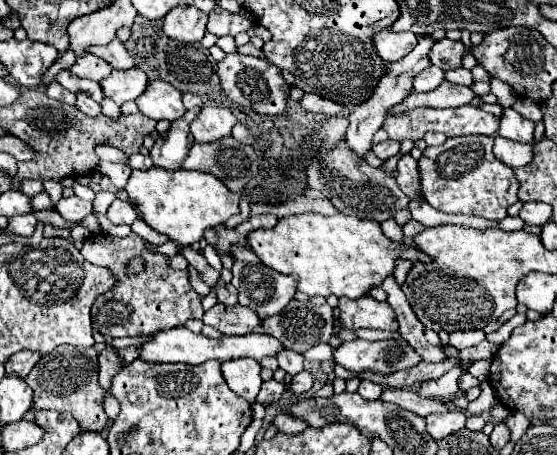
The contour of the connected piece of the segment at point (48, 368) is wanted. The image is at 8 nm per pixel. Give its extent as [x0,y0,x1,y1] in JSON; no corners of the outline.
[26,346,108,432]

